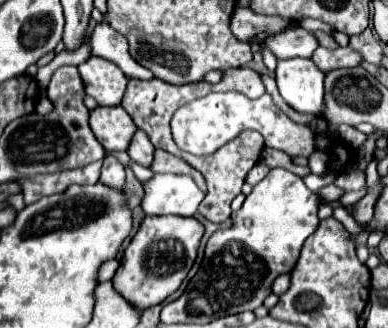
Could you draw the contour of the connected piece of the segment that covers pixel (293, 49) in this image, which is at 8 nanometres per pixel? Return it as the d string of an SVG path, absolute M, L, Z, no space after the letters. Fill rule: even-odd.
M294 28L280 34L270 34L264 40L258 40L260 48L268 48L278 60L286 58L310 58L318 48L318 40L304 28Z

